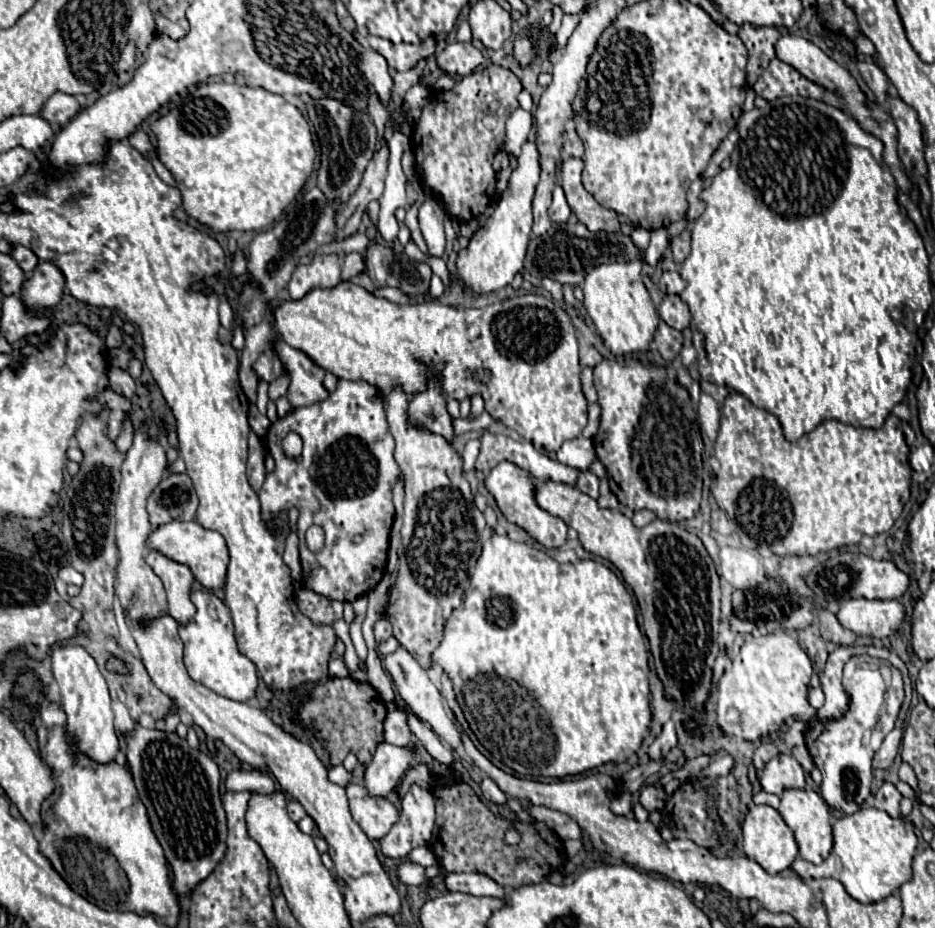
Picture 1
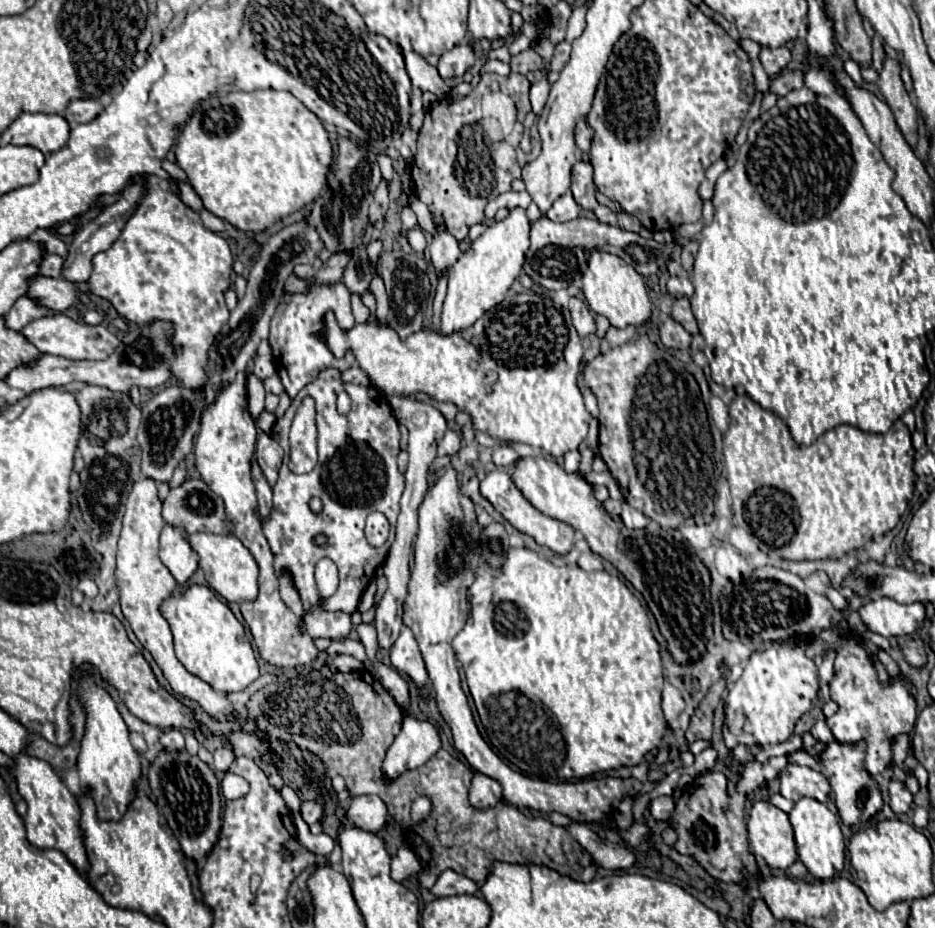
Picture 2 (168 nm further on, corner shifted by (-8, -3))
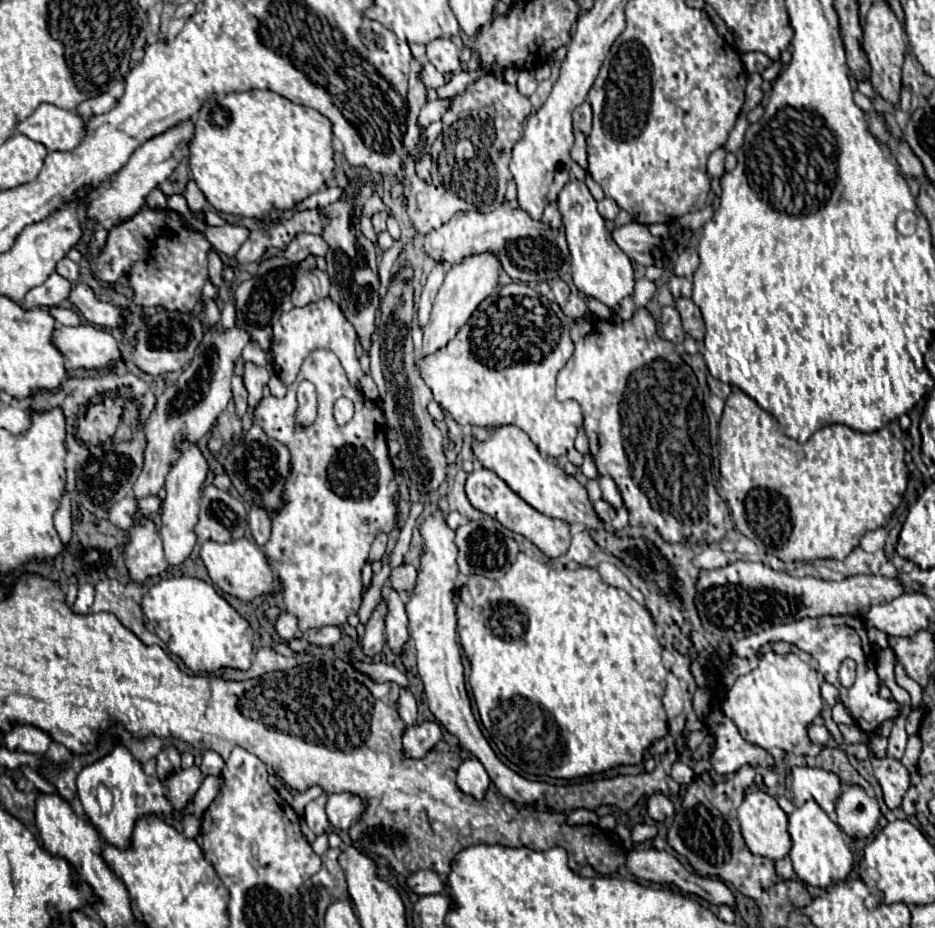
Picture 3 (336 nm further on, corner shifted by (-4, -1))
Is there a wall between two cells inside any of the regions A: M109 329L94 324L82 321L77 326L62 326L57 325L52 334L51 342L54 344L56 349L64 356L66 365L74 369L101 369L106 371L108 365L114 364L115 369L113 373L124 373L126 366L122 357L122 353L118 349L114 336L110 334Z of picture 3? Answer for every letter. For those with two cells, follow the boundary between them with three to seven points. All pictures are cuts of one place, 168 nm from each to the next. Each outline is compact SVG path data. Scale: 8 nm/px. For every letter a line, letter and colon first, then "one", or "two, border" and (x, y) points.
A: one

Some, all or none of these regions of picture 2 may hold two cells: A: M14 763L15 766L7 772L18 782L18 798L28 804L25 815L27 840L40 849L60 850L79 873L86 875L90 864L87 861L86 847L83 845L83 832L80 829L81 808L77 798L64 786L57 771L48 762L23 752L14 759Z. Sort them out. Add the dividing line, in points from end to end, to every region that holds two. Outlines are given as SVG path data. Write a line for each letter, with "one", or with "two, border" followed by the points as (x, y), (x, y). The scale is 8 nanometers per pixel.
A: one

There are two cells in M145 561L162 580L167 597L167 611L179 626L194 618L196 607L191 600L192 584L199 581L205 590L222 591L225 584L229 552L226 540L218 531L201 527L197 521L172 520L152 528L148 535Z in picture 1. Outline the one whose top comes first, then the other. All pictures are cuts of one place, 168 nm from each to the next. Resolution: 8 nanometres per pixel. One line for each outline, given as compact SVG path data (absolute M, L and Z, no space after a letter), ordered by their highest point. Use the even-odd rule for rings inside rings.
M172 520L159 527L152 528L146 544L148 551L157 551L168 559L190 568L194 579L199 581L205 590L222 591L229 563L229 552L226 540L218 531L205 529L195 520Z
M152 550L146 552L145 561L162 580L167 597L168 615L174 618L179 626L189 623L196 612L191 600L191 587L195 579L190 568Z

